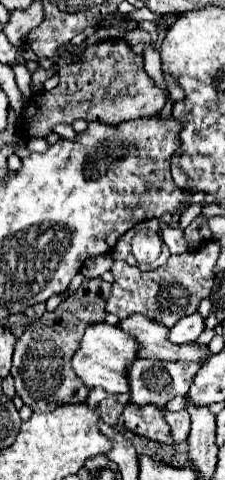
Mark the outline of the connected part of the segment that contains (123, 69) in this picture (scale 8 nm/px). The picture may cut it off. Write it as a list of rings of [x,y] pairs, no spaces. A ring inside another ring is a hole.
[[[108,38],[100,44],[94,44],[94,46],[86,48],[82,60],[76,62],[76,64],[72,64],[70,58],[72,58],[72,54],[66,54],[66,56],[58,58],[60,84],[54,90],[38,92],[28,100],[28,110],[26,112],[28,112],[28,116],[32,116],[32,120],[26,122],[28,128],[22,136],[22,140],[26,140],[28,136],[42,136],[42,138],[48,136],[56,122],[74,122],[76,118],[84,118],[84,120],[98,120],[98,122],[106,122],[106,124],[118,124],[118,122],[126,122],[126,120],[156,116],[164,108],[164,104],[166,104],[164,98],[168,98],[168,92],[154,84],[154,80],[144,70],[142,54],[136,54],[126,44],[124,38]]]

